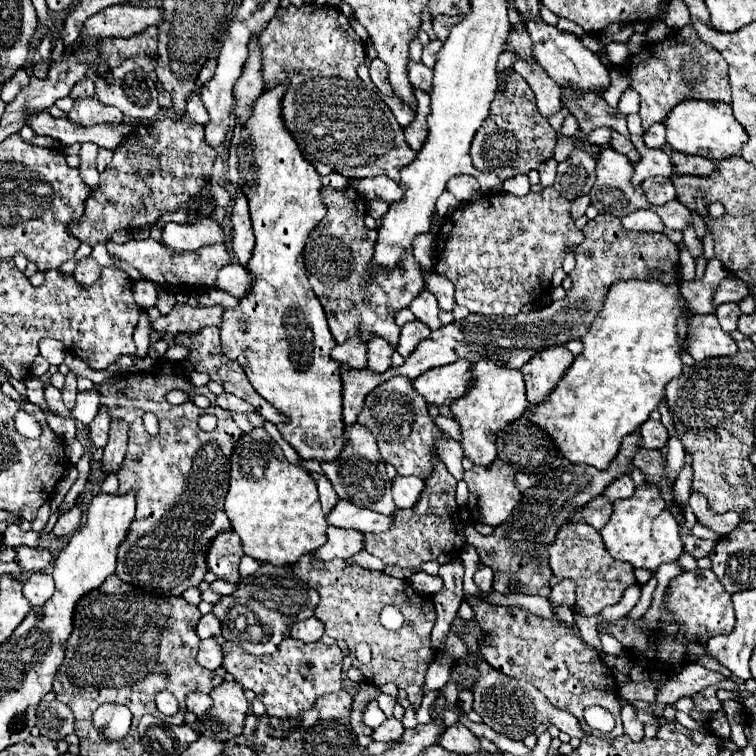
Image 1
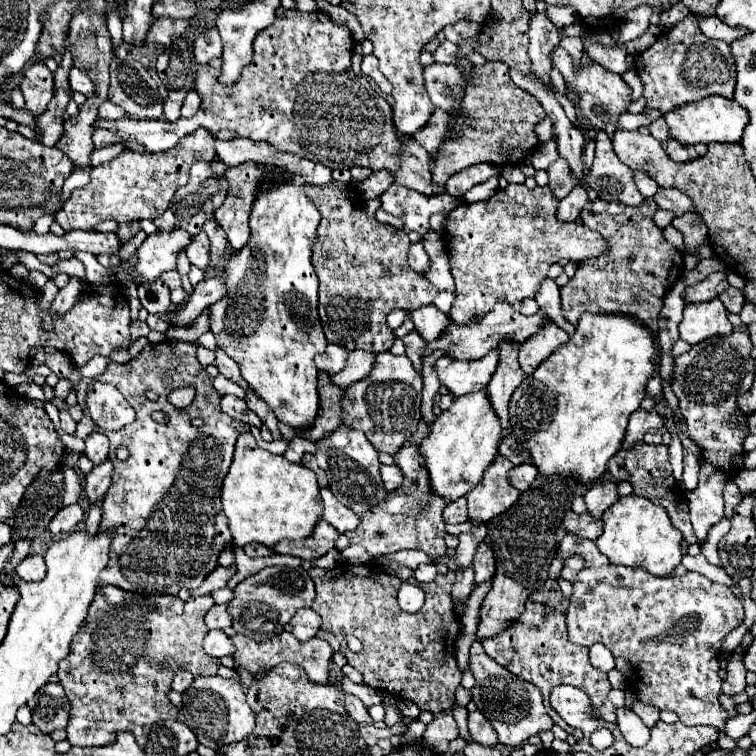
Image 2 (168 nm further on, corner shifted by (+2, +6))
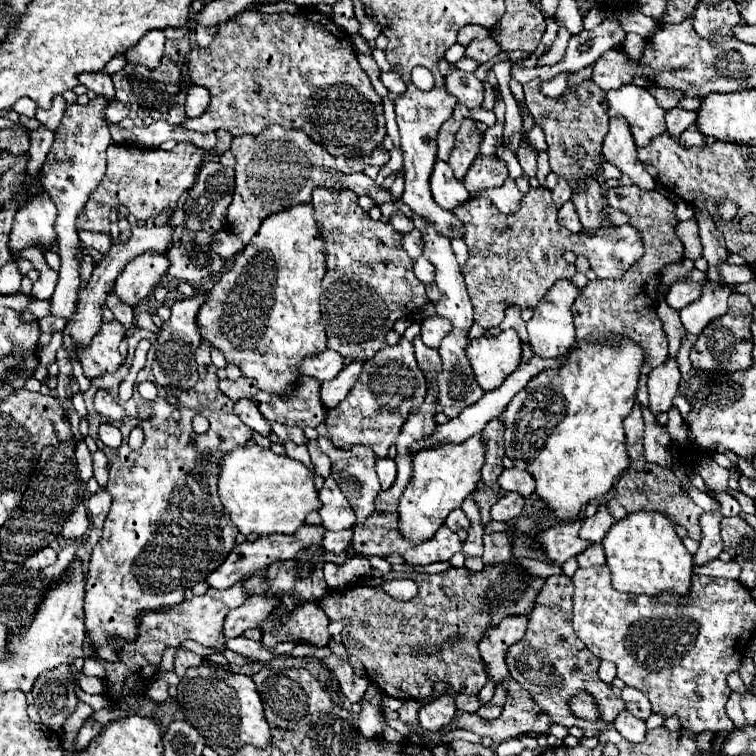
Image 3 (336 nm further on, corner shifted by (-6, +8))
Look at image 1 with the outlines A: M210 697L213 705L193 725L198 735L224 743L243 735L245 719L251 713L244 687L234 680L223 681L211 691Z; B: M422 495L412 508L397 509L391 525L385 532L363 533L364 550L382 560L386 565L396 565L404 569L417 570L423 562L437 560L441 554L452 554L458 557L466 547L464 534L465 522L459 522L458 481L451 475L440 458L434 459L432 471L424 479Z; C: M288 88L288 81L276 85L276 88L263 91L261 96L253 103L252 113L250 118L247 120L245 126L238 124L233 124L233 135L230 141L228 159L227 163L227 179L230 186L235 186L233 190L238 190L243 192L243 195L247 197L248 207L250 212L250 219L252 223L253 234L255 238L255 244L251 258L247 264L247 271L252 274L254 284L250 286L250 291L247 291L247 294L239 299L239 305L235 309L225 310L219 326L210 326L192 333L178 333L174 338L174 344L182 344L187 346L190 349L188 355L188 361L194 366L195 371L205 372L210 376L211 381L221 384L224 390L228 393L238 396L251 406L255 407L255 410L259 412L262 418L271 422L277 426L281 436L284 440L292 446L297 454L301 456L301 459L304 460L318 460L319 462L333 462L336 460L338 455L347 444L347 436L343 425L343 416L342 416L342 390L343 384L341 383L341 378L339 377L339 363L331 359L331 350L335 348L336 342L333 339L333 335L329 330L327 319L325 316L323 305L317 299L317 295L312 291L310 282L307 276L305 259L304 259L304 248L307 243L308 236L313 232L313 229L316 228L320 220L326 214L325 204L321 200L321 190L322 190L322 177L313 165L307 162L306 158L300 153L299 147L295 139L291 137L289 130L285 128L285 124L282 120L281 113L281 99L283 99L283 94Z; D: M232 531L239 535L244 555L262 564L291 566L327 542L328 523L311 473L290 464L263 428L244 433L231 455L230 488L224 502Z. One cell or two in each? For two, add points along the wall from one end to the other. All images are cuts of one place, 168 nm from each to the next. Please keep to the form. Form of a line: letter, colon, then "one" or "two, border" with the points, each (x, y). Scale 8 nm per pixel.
A: one
B: one
C: two, border (218, 326), (221, 350), (243, 369), (250, 385), (284, 417), (284, 420), (276, 425)
D: one

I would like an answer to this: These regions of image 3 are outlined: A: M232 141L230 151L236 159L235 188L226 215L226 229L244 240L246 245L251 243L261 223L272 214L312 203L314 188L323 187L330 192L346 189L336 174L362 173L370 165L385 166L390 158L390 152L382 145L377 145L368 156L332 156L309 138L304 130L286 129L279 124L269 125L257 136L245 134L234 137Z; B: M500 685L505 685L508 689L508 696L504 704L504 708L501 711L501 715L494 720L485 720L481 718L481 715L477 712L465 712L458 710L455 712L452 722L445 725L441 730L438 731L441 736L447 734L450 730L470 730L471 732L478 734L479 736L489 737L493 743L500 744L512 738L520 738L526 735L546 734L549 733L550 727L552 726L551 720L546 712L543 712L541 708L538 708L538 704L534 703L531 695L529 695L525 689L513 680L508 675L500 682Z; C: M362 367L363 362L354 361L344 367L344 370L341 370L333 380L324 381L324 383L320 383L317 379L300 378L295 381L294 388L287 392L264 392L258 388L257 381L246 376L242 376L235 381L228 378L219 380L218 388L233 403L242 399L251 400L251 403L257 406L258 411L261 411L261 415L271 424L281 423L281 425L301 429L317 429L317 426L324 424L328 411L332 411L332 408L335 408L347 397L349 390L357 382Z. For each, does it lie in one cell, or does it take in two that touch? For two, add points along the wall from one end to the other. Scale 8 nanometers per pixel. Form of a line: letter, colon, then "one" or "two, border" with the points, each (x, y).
A: one
B: one
C: two, border (320, 383), (319, 402), (328, 410)

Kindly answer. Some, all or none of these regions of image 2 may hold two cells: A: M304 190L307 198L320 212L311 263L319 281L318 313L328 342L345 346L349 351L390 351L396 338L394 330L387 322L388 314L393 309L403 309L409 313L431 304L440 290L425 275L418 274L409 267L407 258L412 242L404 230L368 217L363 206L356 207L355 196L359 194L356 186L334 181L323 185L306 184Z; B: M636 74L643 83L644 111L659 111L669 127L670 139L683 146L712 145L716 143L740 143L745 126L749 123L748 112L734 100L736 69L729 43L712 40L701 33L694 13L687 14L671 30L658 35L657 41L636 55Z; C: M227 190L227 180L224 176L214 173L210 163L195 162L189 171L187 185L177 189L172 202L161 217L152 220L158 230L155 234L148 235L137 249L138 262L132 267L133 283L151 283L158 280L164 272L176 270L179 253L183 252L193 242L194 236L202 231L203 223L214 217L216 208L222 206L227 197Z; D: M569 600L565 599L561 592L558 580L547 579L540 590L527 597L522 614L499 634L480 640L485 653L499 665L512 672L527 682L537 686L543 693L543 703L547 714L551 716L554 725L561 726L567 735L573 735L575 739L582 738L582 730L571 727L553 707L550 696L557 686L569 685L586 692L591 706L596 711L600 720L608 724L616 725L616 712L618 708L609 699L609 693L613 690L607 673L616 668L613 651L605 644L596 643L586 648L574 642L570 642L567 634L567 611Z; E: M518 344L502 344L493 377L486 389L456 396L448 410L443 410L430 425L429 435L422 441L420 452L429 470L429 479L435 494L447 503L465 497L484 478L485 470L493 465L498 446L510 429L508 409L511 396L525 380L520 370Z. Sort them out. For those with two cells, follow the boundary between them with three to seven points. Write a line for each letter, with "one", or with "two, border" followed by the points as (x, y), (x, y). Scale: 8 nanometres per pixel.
A: one
B: two, border (733, 99), (717, 94), (707, 95), (695, 101), (678, 105), (664, 115)
C: two, border (158, 230), (169, 231), (178, 227), (183, 228), (193, 237)
D: two, border (589, 648), (589, 660), (595, 666), (607, 672)
E: two, border (487, 388), (488, 399), (499, 418), (501, 435), (503, 437)

